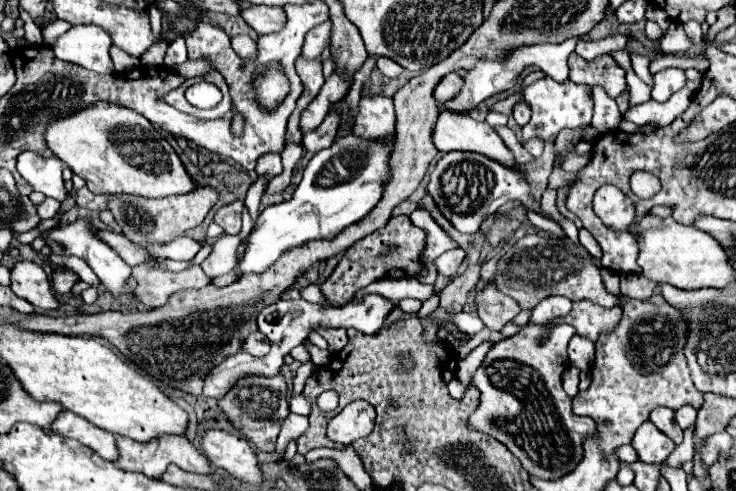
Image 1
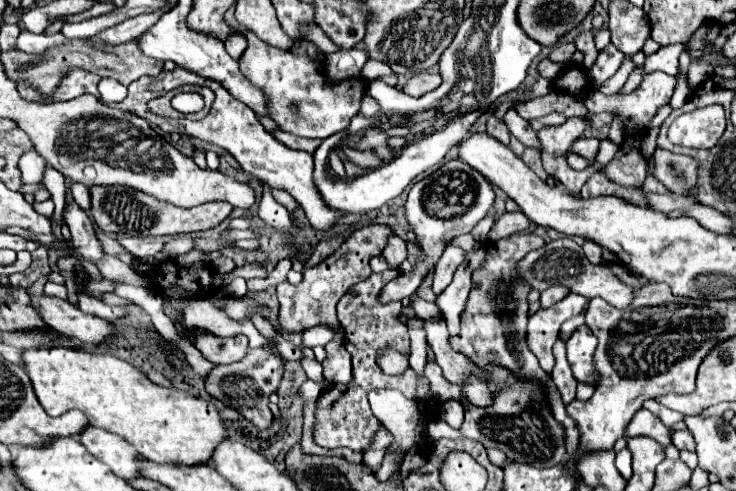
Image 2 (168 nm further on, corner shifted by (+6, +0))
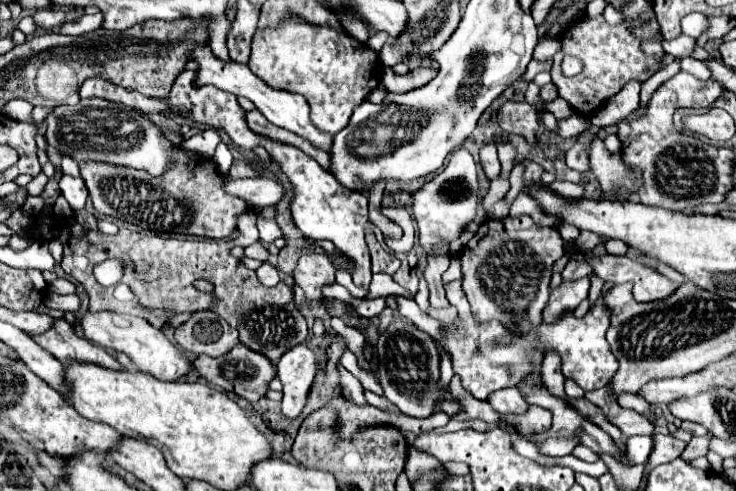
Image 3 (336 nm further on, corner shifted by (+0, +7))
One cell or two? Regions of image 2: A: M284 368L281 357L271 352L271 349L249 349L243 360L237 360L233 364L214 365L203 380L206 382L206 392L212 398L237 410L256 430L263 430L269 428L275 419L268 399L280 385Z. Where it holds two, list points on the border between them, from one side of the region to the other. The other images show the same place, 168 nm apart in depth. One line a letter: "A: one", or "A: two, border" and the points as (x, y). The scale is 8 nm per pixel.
A: one

